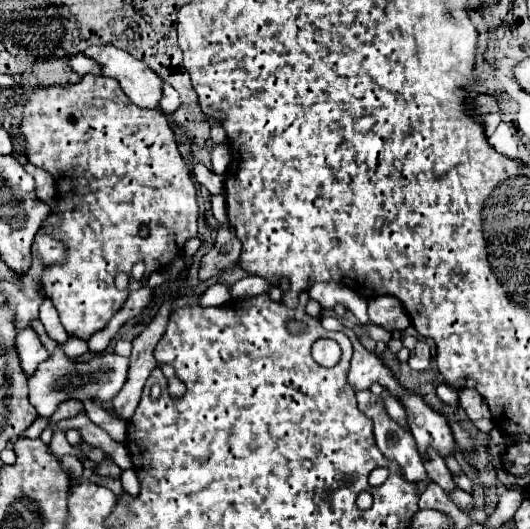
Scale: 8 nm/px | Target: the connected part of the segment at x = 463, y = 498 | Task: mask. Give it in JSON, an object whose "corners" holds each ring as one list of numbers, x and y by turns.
{"corners":[[456,488,452,494,450,494,450,500,454,500,458,506,462,506,462,510,474,510,474,500,470,494,462,492,460,488]]}

